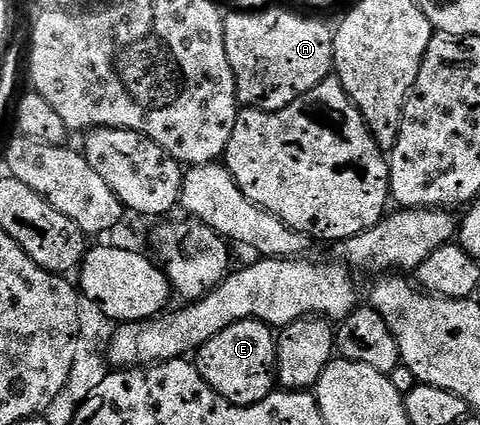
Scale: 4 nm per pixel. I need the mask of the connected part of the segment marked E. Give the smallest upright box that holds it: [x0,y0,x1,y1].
[196,320,277,408]

